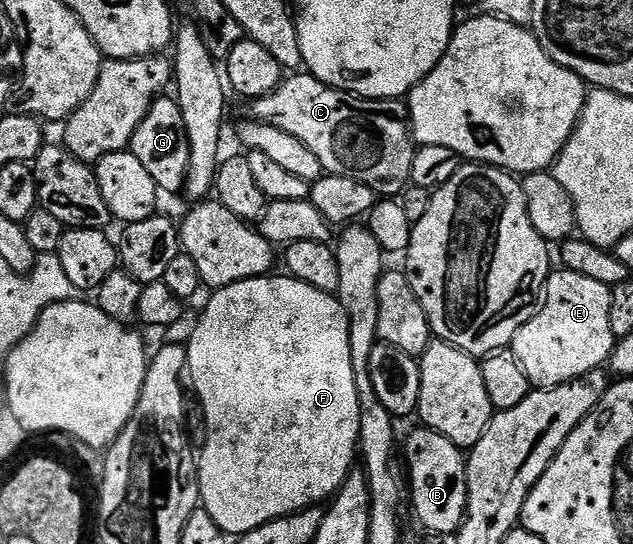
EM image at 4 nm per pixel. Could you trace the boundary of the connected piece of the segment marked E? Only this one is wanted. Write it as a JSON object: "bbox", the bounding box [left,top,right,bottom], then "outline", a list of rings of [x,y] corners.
{"bbox":[511,270,617,389],"outline":[[[553,270],[548,277],[548,286],[544,289],[542,302],[532,320],[518,333],[512,342],[511,351],[516,354],[522,369],[526,369],[526,377],[533,388],[547,389],[569,383],[571,379],[582,377],[586,373],[603,368],[611,360],[612,350],[617,345],[616,334],[610,329],[610,297],[612,288],[602,285],[602,281],[593,281],[590,277],[582,277],[582,273]]]}

